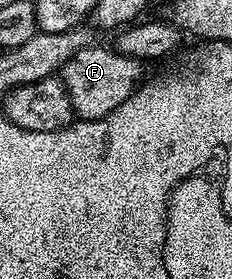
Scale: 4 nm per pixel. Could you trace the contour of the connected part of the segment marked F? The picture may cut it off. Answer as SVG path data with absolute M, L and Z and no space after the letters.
M89 46L78 50L63 66L58 73L59 80L64 83L68 91L68 97L72 103L72 111L81 120L97 120L106 118L126 98L130 98L136 93L137 88L142 83L140 77L141 61L130 58L126 54L108 48L96 48Z

